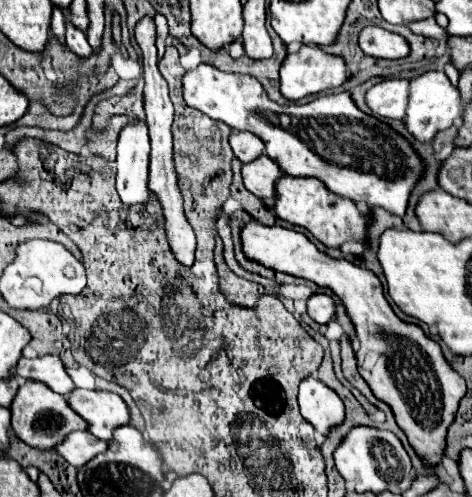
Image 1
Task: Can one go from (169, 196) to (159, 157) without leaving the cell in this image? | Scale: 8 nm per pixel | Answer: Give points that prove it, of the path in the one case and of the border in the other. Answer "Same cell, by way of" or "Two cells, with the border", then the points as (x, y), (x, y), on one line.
Same cell, by way of (164, 194)

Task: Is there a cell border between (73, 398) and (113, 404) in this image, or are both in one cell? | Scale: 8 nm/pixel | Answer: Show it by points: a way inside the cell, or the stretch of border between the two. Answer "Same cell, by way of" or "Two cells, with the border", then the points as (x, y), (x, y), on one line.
Same cell, by way of (97, 406)

